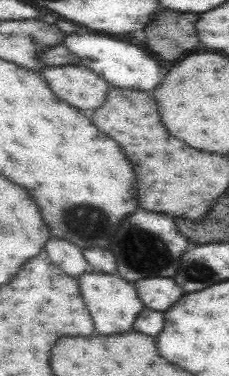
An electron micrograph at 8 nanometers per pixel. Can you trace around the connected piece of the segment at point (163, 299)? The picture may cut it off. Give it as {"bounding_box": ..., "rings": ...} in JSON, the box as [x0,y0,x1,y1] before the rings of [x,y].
{"bounding_box":[133,277,183,311],"rings":[[[149,277],[133,283],[145,308],[165,311],[183,295],[181,289],[171,279],[171,277]]]}

